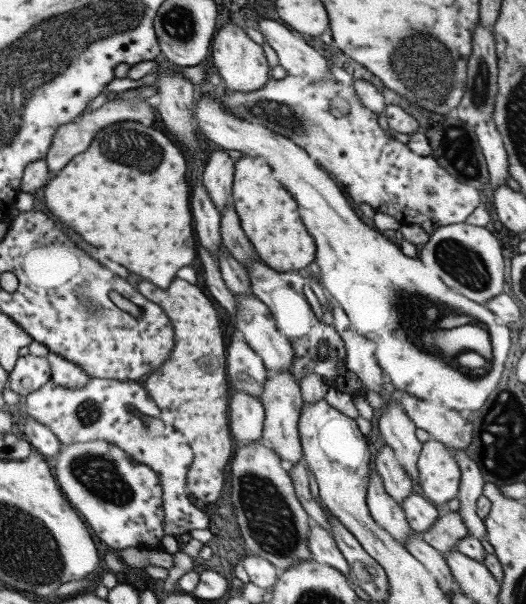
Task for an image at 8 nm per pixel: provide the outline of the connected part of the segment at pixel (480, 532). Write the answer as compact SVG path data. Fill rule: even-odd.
M460 449L451 450L458 467L461 471L461 480L457 498L461 506L458 513L462 516L464 523L469 527L469 535L481 540L486 537L487 531L483 519L477 514L477 499L483 494L485 484L480 468L475 461L468 457L465 451Z

